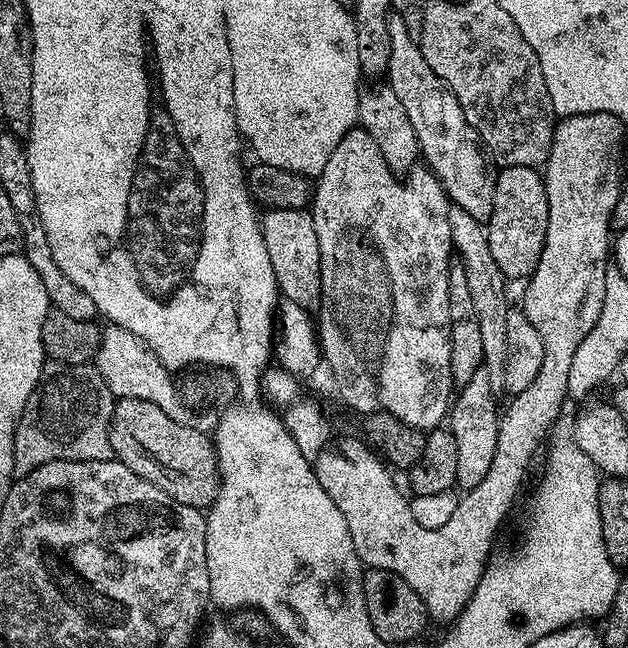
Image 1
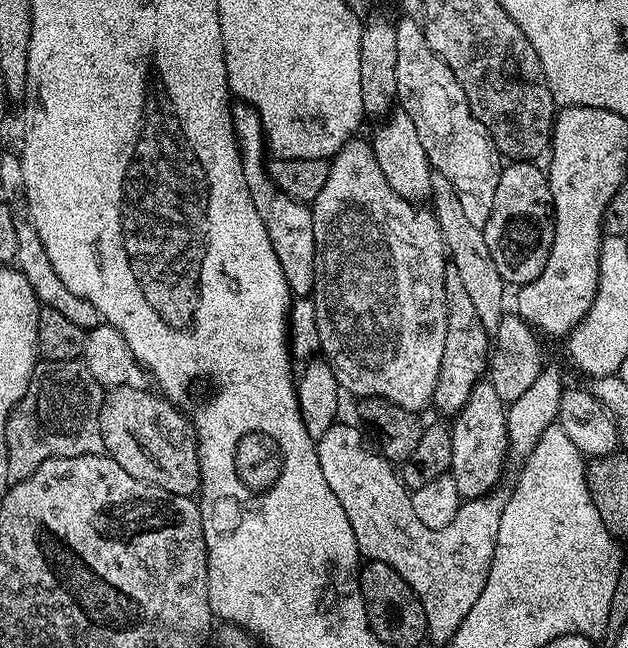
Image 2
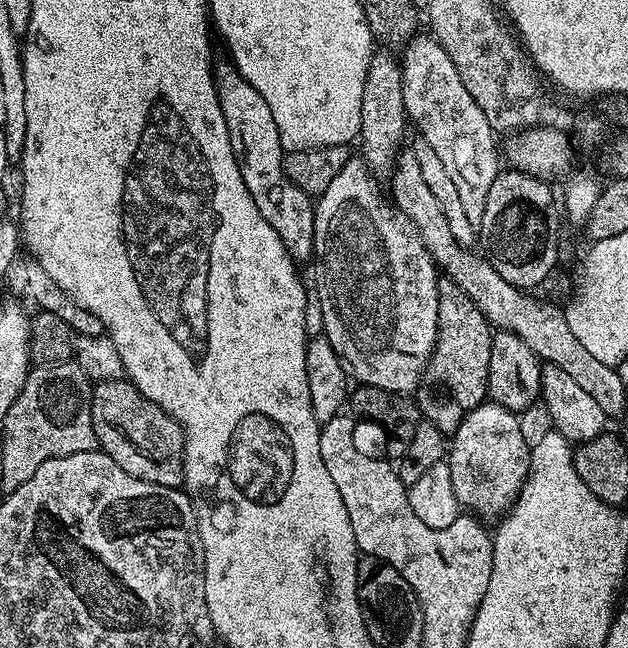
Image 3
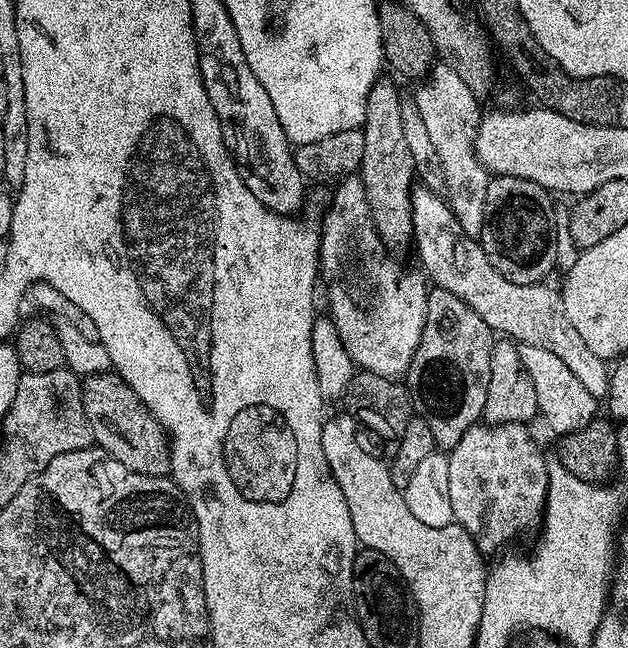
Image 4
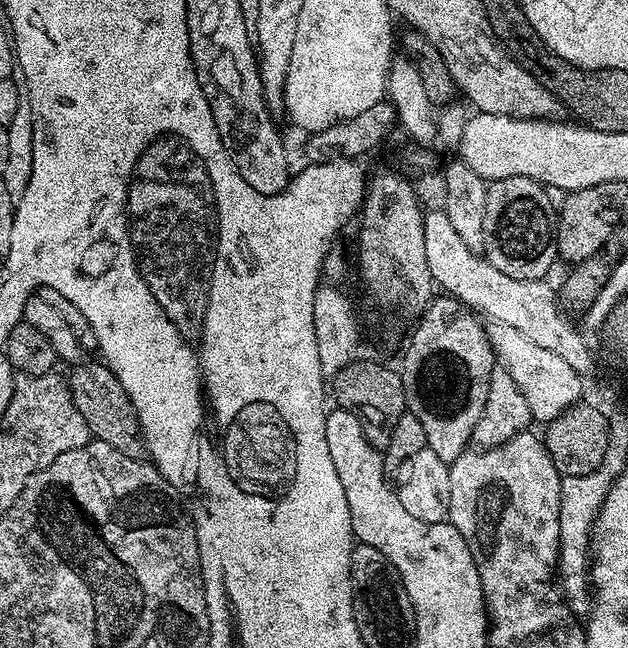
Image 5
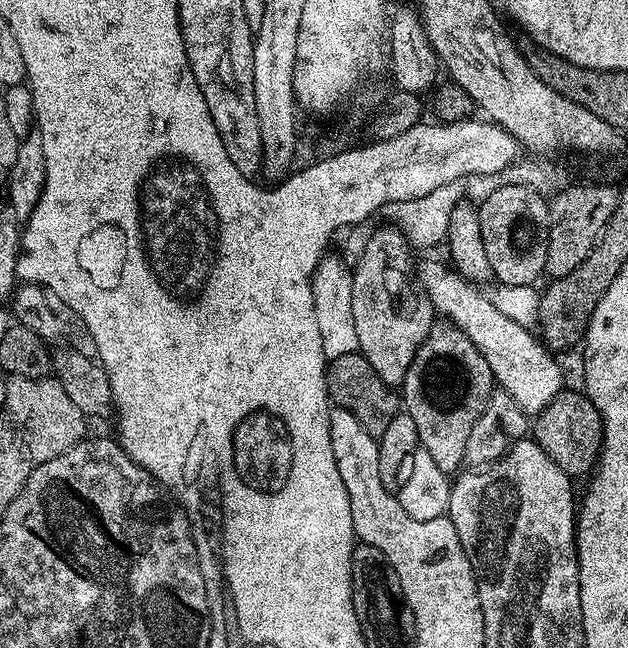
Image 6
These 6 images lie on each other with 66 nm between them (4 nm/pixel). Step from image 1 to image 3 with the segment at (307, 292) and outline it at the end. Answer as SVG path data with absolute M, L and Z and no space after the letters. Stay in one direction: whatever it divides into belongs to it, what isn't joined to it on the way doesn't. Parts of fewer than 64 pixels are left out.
M230 62L223 63L217 63L214 68L216 93L222 106L222 118L226 118L226 130L230 134L230 146L240 167L242 182L246 182L246 190L250 190L254 206L258 206L262 218L270 222L274 234L278 234L293 260L307 261L312 255L314 242L316 210L313 197L304 193L284 173L283 162L286 153L280 144L270 106L266 106L262 94L258 94L254 86L242 79Z

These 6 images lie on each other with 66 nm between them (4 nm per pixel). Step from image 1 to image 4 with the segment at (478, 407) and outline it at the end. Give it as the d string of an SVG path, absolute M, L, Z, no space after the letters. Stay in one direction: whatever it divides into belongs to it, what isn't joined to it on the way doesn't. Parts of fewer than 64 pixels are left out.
M481 422L476 424L470 430L466 430L466 434L462 434L462 442L458 442L458 446L454 446L447 453L448 465L450 466L450 507L454 509L452 515L455 523L461 524L466 530L466 534L470 534L470 538L474 538L474 542L478 546L478 550L485 554L491 554L491 552L499 553L507 540L515 538L519 532L527 530L531 524L539 525L544 515L544 503L546 502L546 494L548 493L548 466L549 461L544 460L544 456L540 453L538 445L532 441L532 436L528 433L530 430L528 424L498 424L491 425L487 422Z

